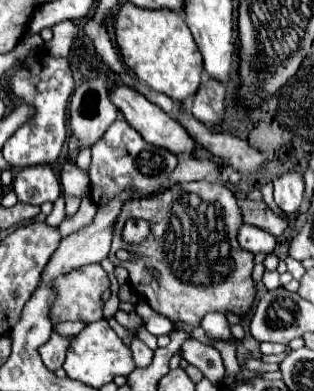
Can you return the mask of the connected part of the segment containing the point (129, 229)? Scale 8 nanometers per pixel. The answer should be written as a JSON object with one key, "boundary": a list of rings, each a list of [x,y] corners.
{"boundary":[[[129,218],[123,228],[123,242],[131,246],[139,246],[151,234],[151,224],[143,218]]]}

